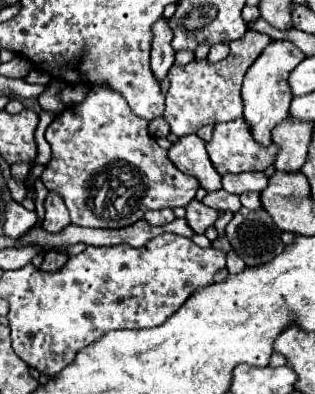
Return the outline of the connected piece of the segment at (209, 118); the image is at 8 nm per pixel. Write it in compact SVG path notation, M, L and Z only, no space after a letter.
M248 31L242 39L230 43L230 55L218 63L208 63L208 59L194 59L186 65L172 65L168 71L170 89L166 93L164 109L164 119L170 123L170 131L178 137L184 137L196 133L202 125L216 125L242 117L242 79L268 43L268 35Z

